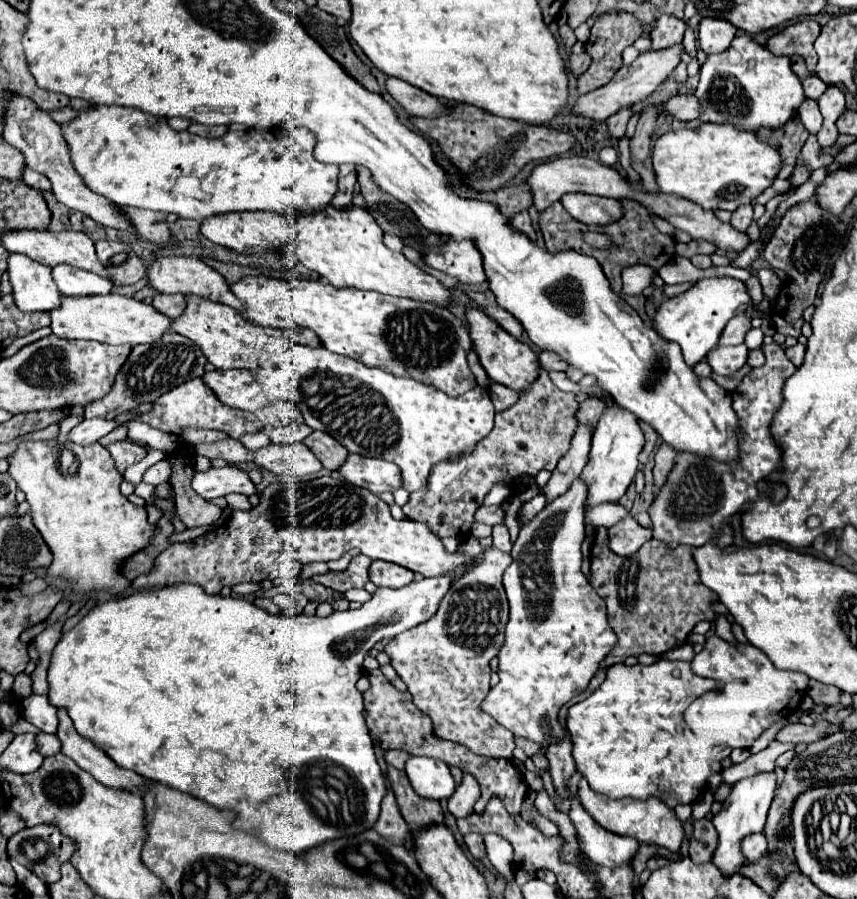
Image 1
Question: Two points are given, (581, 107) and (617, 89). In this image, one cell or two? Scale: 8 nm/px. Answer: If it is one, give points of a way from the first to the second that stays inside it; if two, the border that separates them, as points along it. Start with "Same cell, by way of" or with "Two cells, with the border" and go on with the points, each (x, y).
Same cell, by way of (599, 101)

